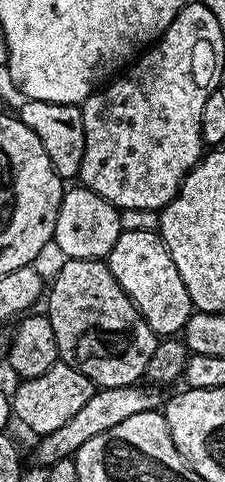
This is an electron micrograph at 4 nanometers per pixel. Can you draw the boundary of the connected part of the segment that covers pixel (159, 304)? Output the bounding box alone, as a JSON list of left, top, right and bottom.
[106,231,194,337]

